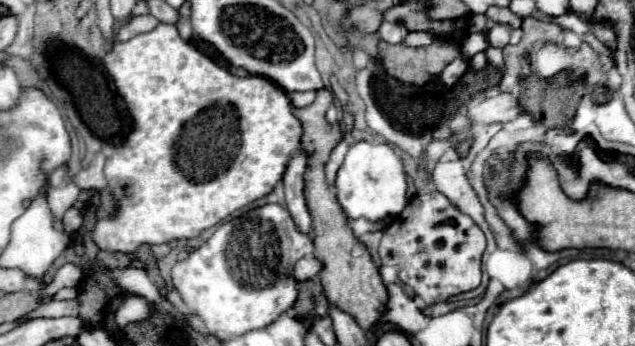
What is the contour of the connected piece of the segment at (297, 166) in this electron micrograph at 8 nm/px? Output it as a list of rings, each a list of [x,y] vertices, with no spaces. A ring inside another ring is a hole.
[[[300,150],[298,154],[294,154],[286,166],[284,172],[284,190],[286,190],[286,204],[288,204],[288,212],[294,216],[294,222],[298,224],[298,228],[302,228],[302,232],[310,232],[312,228],[312,218],[306,206],[306,198],[304,198],[304,172],[308,168],[308,154],[304,150]]]

